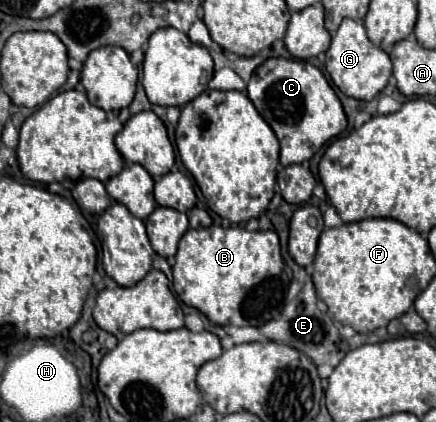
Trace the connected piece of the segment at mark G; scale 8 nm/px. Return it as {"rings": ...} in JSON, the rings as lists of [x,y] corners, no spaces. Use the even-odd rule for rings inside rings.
{"rings":[[[344,18],[336,34],[332,36],[330,48],[326,50],[326,70],[332,82],[346,96],[356,100],[372,100],[376,94],[380,94],[386,88],[388,78],[392,74],[392,60],[382,48],[374,46],[368,40],[362,20]]]}

